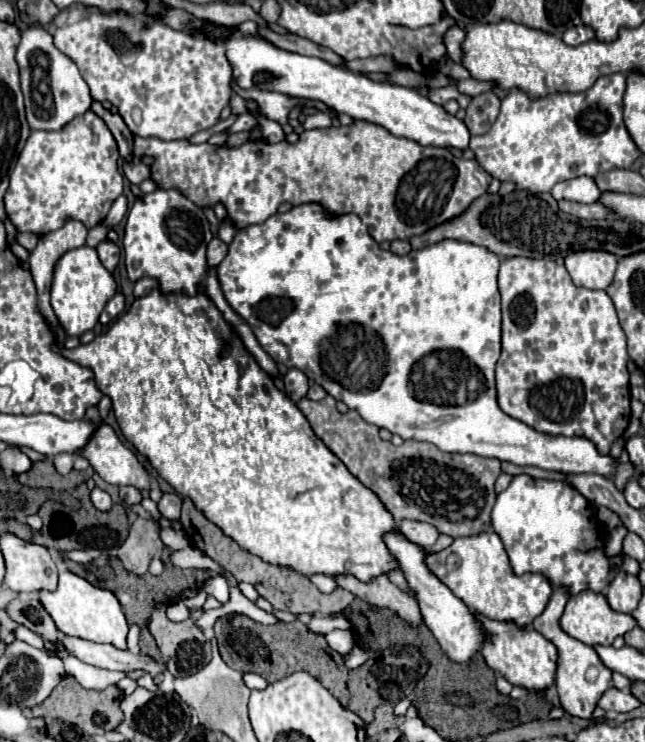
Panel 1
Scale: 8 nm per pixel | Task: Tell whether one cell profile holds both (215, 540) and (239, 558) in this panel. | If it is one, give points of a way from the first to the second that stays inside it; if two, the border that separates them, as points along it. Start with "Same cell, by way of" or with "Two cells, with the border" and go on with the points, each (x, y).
Same cell, by way of (226, 548)

